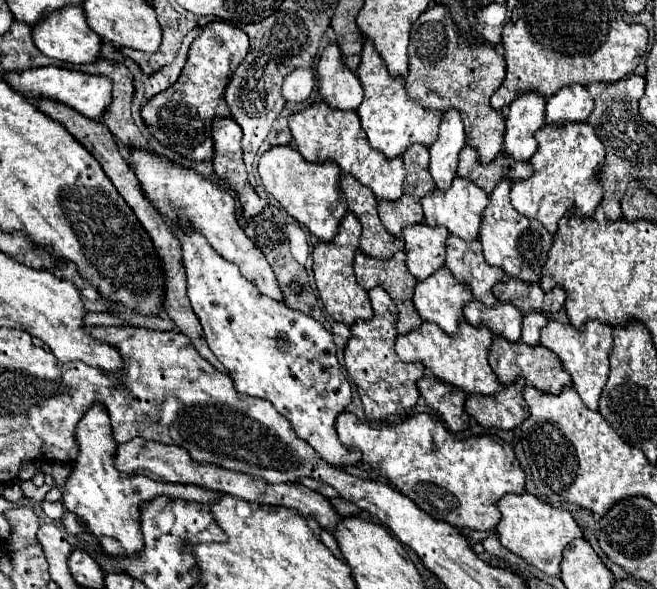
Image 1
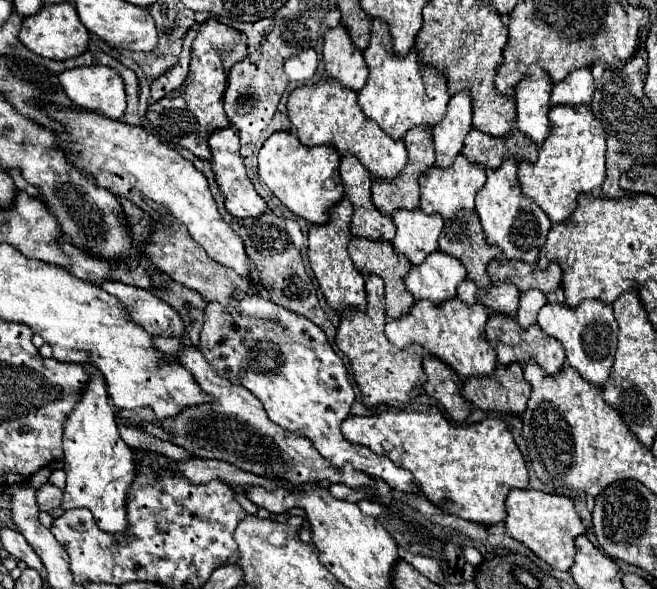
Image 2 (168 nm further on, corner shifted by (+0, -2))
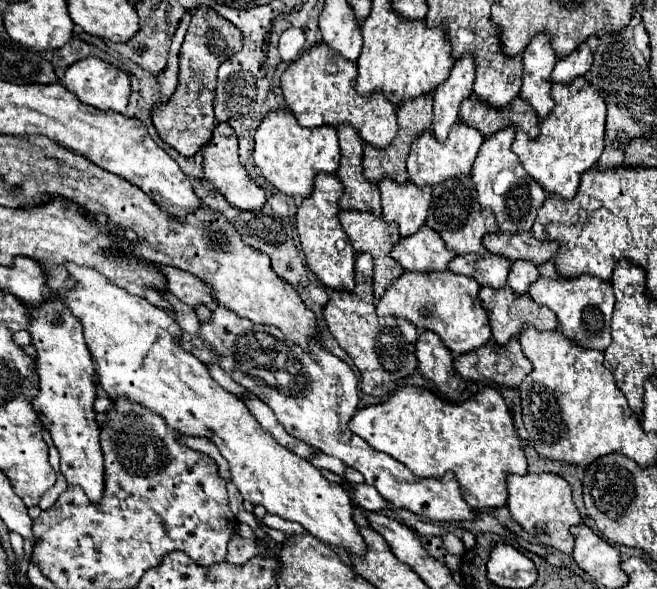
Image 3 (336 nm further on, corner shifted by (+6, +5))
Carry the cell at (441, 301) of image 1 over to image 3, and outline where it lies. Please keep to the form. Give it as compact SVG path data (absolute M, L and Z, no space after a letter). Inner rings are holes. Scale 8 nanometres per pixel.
M426 224L416 234L402 236L398 242L400 244L392 248L392 258L410 272L442 272L456 256L444 246L440 234Z

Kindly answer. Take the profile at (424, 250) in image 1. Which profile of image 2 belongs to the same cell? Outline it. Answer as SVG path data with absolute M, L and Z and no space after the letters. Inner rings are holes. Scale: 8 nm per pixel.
M422 209L394 213L396 237L392 247L398 255L404 255L412 265L420 265L426 255L438 251L438 239L444 227L440 215L426 215Z

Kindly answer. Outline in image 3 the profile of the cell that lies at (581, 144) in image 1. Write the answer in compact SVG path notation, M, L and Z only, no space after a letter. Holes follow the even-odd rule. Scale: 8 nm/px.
M584 76L572 80L570 84L554 84L552 86L554 108L540 122L540 132L536 138L530 138L522 130L516 132L512 150L518 154L524 170L538 180L538 184L548 194L564 196L572 200L578 192L580 176L596 166L602 150L604 150L604 120L606 120L606 104L594 84L590 84Z

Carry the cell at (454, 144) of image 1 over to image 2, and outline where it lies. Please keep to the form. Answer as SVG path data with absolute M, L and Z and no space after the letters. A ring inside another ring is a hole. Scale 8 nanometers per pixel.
M462 91L448 103L446 117L432 129L436 147L436 167L450 167L462 151L464 139L472 129L472 103L470 93Z

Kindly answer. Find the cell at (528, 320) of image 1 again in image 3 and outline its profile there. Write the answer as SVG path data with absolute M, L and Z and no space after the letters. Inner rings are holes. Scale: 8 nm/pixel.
M514 262L508 274L508 286L518 292L524 294L528 292L528 284L532 284L532 280L538 280L538 266L530 264L530 262Z

